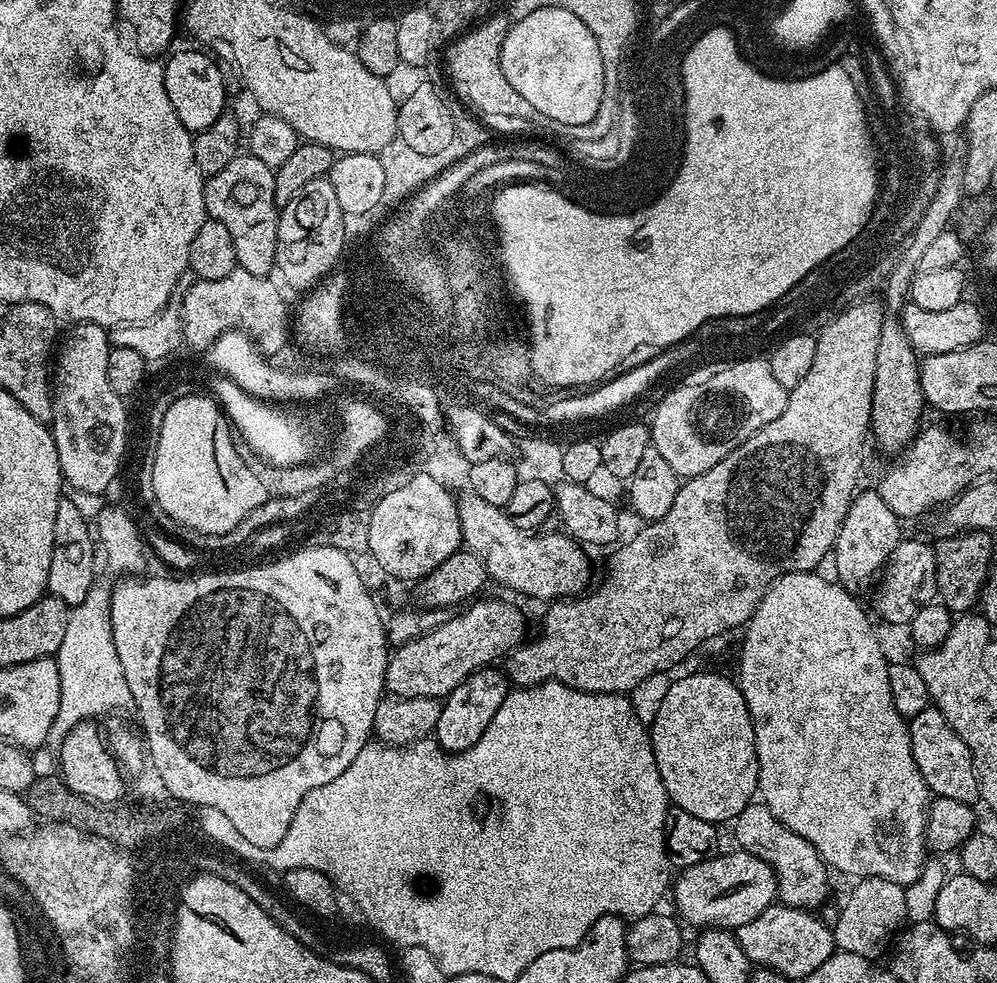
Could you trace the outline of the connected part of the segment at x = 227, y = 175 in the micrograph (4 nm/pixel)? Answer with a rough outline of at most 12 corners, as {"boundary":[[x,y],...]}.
{"boundary":[[250,152],[209,177],[207,217],[252,276],[275,269],[275,171]]}

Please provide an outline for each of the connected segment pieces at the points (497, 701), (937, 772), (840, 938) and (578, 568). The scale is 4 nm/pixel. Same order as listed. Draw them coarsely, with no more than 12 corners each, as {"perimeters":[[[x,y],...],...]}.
{"perimeters":[[[499,667],[468,675],[443,701],[434,739],[464,752],[508,697]],[[934,706],[907,725],[929,793],[975,805],[966,742]],[[855,884],[832,924],[839,951],[874,960],[907,921],[905,887]],[[470,490],[460,535],[493,581],[551,602],[592,568],[563,531],[523,532]]]}

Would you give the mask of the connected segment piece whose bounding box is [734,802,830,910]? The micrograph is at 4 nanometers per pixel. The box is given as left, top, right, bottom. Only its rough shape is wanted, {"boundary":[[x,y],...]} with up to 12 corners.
{"boundary":[[762,802],[734,821],[743,851],[776,870],[781,904],[816,910],[830,869]]}

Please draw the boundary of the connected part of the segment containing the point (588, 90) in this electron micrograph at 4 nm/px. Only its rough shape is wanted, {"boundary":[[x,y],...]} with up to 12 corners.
{"boundary":[[558,6],[509,27],[501,70],[535,109],[590,122],[603,66]]}

